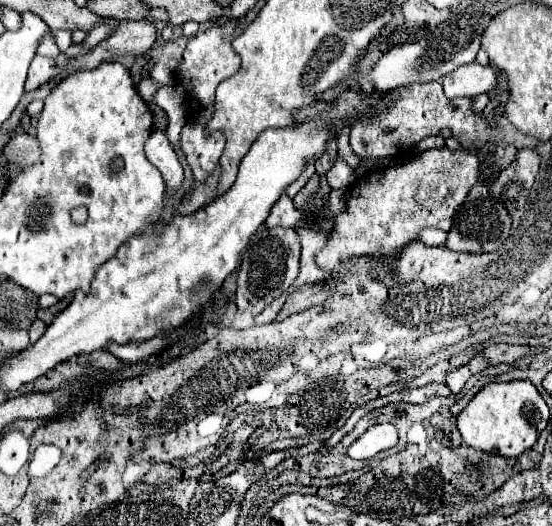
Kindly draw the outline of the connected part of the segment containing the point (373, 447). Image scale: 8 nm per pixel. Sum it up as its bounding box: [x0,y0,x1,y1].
[347,423,397,459]

